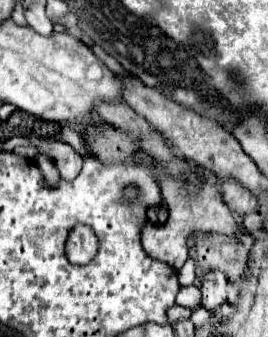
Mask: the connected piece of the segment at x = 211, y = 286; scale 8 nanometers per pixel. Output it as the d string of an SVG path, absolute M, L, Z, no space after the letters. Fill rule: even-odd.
M211 269L201 277L201 303L207 311L215 311L221 307L221 303L227 301L227 277L217 271Z

